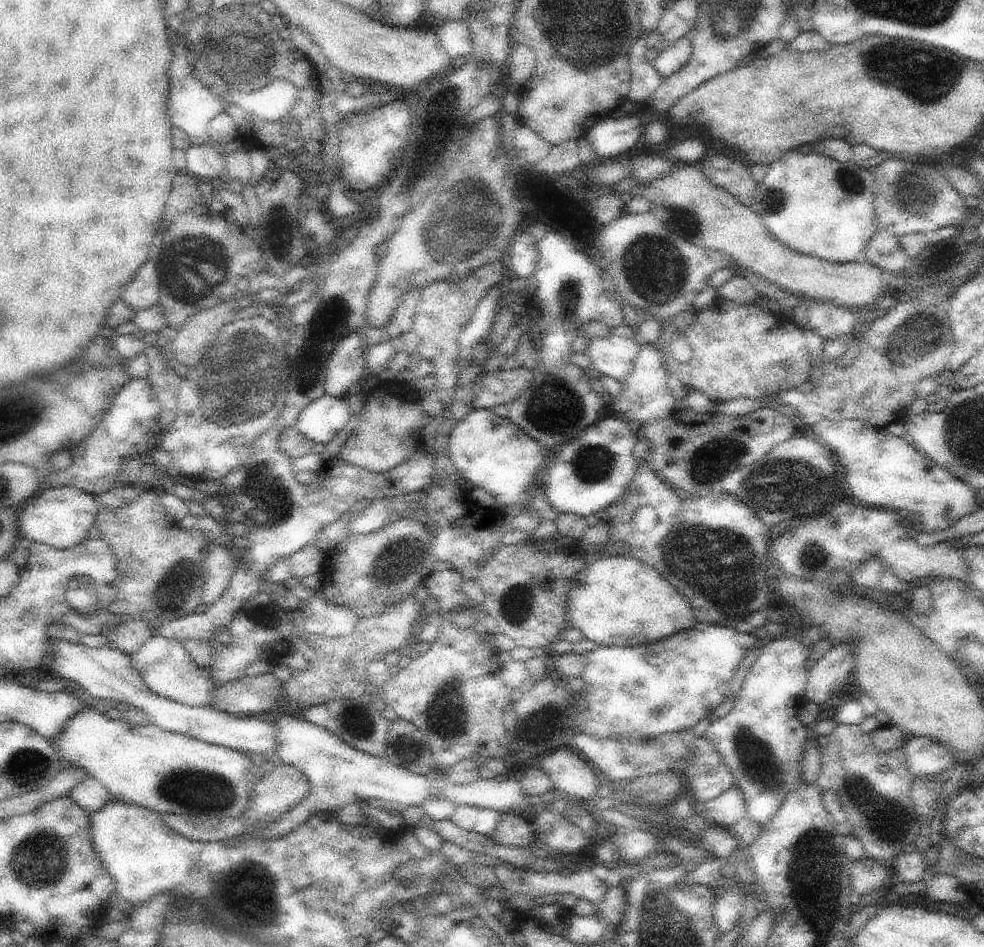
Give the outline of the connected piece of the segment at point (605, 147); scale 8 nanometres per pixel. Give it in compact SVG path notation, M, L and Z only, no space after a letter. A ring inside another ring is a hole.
M612 116L599 119L586 132L590 146L598 156L598 160L620 158L633 153L642 141L644 121L630 116L621 119Z

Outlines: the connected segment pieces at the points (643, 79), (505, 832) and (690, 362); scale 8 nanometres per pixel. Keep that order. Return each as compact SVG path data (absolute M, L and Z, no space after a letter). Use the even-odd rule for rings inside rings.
M642 33L632 45L629 54L629 69L631 72L631 85L627 100L630 102L651 102L653 94L662 84L663 78L654 68L651 61L646 58L648 52L648 34Z
M504 813L491 839L496 844L501 843L506 846L523 846L526 848L537 843L534 829L535 824L526 822L522 816Z
M717 296L710 307L698 312L685 332L673 322L662 322L658 346L670 375L679 378L689 388L703 392L715 403L722 403L741 397L762 399L764 396L777 395L780 391L798 389L813 373L807 342L807 332L800 319L784 314L772 314L760 301L743 305ZM787 361L791 362L789 371L783 367Z

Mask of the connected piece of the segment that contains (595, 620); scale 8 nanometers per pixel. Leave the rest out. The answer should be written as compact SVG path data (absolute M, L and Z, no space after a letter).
M629 553L621 555L606 554L605 556L598 557L594 562L591 562L589 565L587 564L585 568L581 569L578 574L575 574L575 577L571 580L571 584L572 588L568 591L569 599L567 602L568 625L580 630L580 634L588 638L588 640L593 640L597 645L607 647L633 647L634 645L638 646L638 644L647 645L668 638L677 632L688 630L697 622L693 608L690 606L688 600L684 598L684 595L680 594L653 566L646 564L640 559L635 559Z

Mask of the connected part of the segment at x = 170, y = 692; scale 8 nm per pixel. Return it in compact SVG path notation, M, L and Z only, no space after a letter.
M154 636L131 656L148 688L156 694L193 707L210 707L217 689L212 673L201 667L180 641Z

